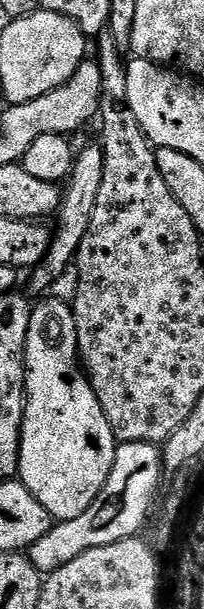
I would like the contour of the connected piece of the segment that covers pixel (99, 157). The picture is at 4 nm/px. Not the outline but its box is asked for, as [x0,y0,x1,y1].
[32,141,106,292]

